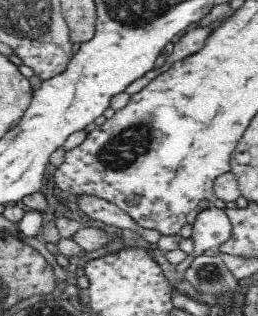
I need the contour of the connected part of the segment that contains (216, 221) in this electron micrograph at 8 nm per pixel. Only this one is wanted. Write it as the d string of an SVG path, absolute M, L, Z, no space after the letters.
M209 206L198 212L192 224L193 253L174 266L177 273L185 273L196 256L204 250L216 249L231 236L232 226L224 209Z

